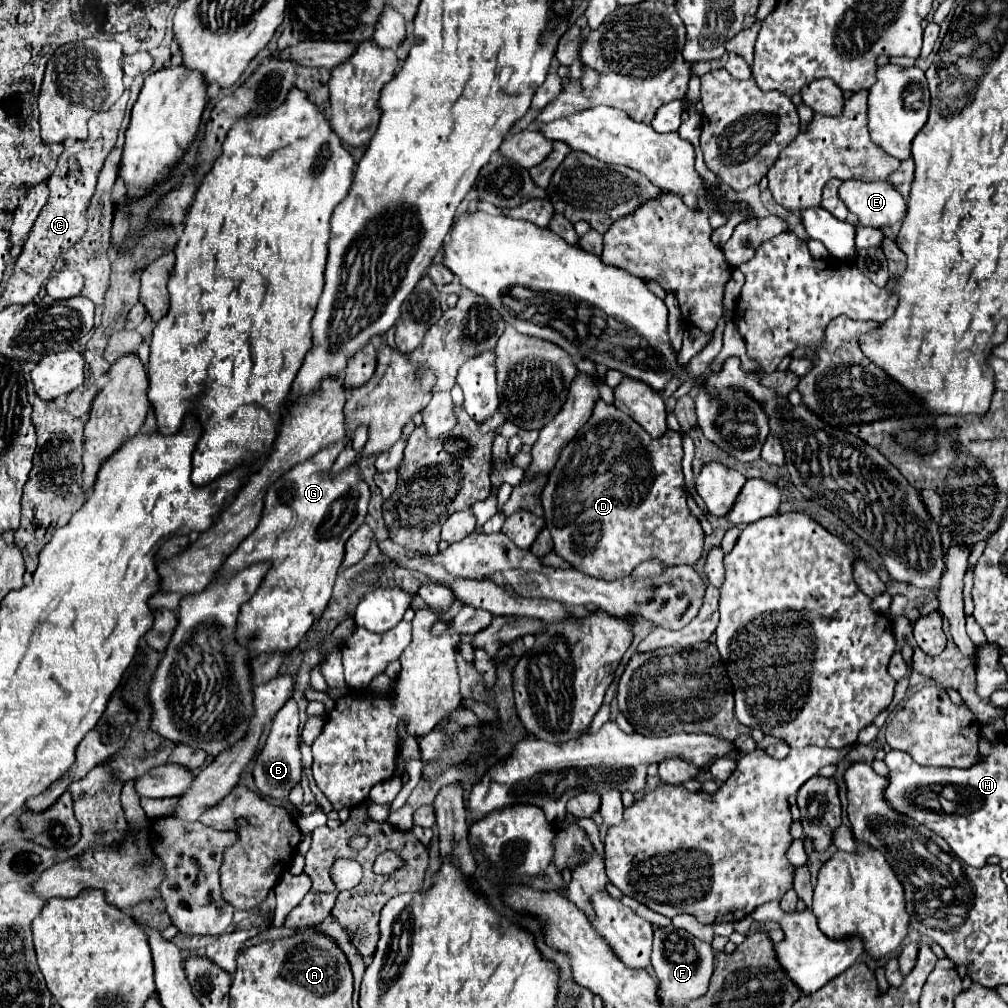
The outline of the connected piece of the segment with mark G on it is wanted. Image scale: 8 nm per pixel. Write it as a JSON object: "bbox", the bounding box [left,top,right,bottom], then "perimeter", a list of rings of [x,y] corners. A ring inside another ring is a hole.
{"bbox":[220,425,370,653],"perimeter":[[[366,425],[356,427],[350,439],[332,443],[326,451],[318,451],[314,459],[306,459],[306,463],[298,463],[298,467],[286,471],[286,475],[268,487],[258,527],[226,559],[220,571],[222,577],[230,577],[258,561],[272,563],[262,585],[238,617],[238,641],[252,653],[286,653],[296,649],[328,605],[338,567],[344,559],[344,545],[364,523],[370,503],[370,487],[360,477],[360,465],[350,465],[338,475],[330,475],[330,471],[346,443],[358,453],[366,445],[366,439]]]}

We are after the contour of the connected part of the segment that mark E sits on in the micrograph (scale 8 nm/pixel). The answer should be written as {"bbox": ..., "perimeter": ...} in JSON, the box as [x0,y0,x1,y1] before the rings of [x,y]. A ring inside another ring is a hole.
{"bbox":[840,181,906,227],"perimeter":[[[842,181],[840,199],[868,227],[892,225],[906,215],[906,199],[888,181]]]}

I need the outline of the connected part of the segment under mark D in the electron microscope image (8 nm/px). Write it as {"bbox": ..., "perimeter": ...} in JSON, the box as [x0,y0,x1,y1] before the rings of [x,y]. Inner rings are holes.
{"bbox":[540,401,704,581],"perimeter":[[[598,401],[596,407],[594,407],[594,413],[592,417],[588,419],[588,423],[574,435],[574,439],[562,449],[554,469],[550,471],[548,475],[548,481],[542,489],[542,495],[540,495],[540,503],[544,507],[544,523],[546,523],[546,529],[550,531],[552,539],[554,539],[554,551],[566,559],[574,569],[586,573],[586,575],[594,575],[598,579],[604,579],[604,581],[614,581],[614,579],[622,579],[622,577],[628,577],[636,565],[644,563],[644,561],[650,561],[650,559],[658,559],[662,561],[666,567],[672,567],[672,565],[680,565],[680,563],[686,563],[686,565],[694,565],[700,557],[702,557],[702,551],[704,551],[704,531],[700,527],[700,521],[692,515],[692,511],[688,509],[688,503],[686,503],[686,491],[684,491],[684,475],[682,475],[682,435],[668,429],[660,441],[652,439],[634,419],[630,419],[630,415],[618,411],[614,405],[606,405],[604,401]]]}

